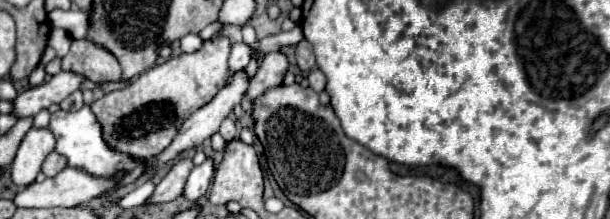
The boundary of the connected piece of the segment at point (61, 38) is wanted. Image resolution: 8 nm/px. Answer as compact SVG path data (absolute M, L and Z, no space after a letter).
M52 29L49 33L48 45L55 49L58 57L64 57L71 47L69 35L63 29Z

